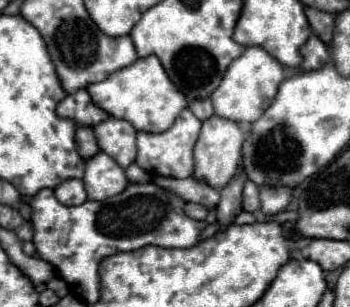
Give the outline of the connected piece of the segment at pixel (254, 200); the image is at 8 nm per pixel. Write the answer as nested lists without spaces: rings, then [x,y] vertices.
[[[246,182],[244,186],[244,202],[242,208],[246,212],[256,212],[260,208],[260,196],[258,196],[258,186],[254,186],[254,182]]]

